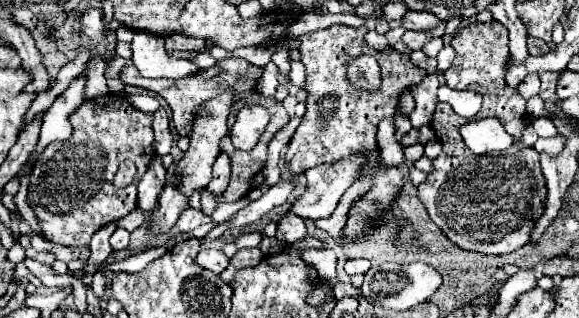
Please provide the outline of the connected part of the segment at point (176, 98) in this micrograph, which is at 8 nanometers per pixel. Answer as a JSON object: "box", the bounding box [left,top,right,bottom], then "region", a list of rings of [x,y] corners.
{"box":[120,58,262,136],"region":[[[224,58],[224,60],[218,60],[212,68],[204,68],[192,76],[184,76],[184,78],[144,78],[138,68],[134,68],[132,64],[124,66],[122,72],[120,72],[120,80],[122,84],[126,86],[138,86],[138,88],[144,88],[144,90],[152,90],[156,94],[160,94],[170,110],[172,110],[172,122],[174,122],[174,128],[178,130],[180,136],[188,136],[190,134],[190,120],[194,118],[194,108],[198,108],[198,104],[202,104],[202,100],[210,100],[210,96],[216,96],[218,92],[222,92],[222,88],[228,88],[230,84],[234,84],[234,80],[238,80],[238,76],[254,76],[254,80],[258,80],[262,76],[262,68],[256,68],[252,64],[248,64],[246,60],[242,58]]]}

